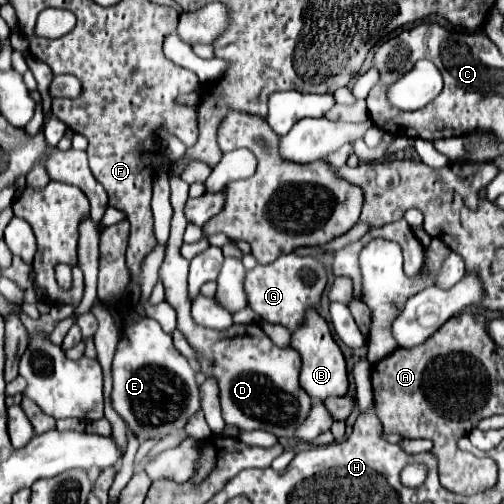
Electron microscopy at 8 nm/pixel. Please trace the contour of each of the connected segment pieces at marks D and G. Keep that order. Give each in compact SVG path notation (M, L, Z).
M169 162L169 174L173 174L171 176L173 220L171 220L171 236L167 242L165 260L159 268L159 280L163 282L163 288L165 288L165 300L177 312L177 330L199 352L201 372L213 374L217 378L219 390L221 390L223 420L227 424L233 424L241 430L267 430L279 438L295 440L293 434L297 426L305 422L311 410L309 394L305 394L305 390L301 390L301 384L299 384L299 368L301 368L299 354L293 348L275 346L261 328L259 328L259 336L239 334L235 328L217 332L195 324L191 318L191 302L187 298L189 260L185 260L179 252L183 244L183 232L187 226L183 208L187 202L187 190L190 198L197 198L202 196L206 189L204 184L194 183L189 187L187 182L181 182L181 176L173 172L173 162Z
M295 252L277 258L277 262L271 262L269 266L255 266L247 272L245 280L245 292L253 312L265 322L285 326L289 332L303 326L307 310L319 308L325 286L327 272L317 256L299 256Z

